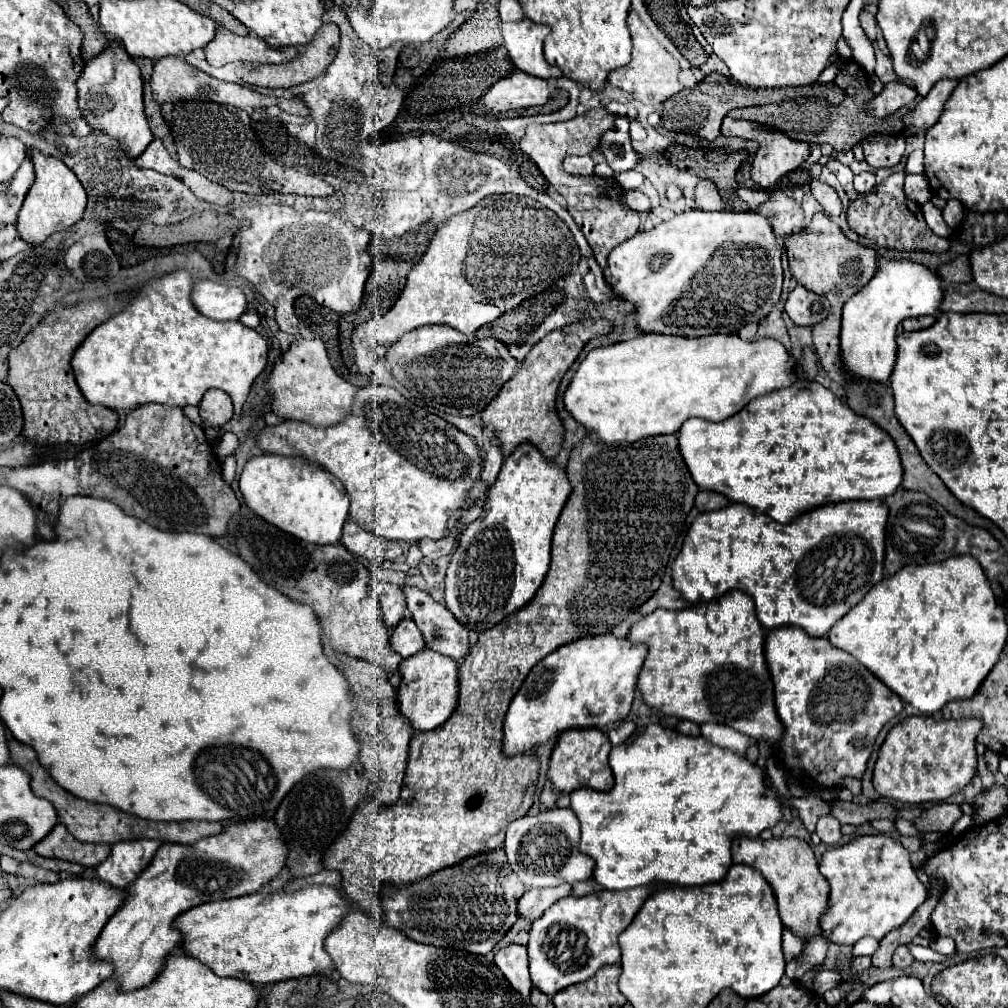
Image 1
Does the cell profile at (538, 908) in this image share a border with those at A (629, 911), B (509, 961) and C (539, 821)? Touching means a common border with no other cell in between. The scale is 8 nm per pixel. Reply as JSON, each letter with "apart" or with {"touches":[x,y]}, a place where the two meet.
{"A":{"touches":[550,906]},"B":"apart","C":{"touches":[550,886]}}

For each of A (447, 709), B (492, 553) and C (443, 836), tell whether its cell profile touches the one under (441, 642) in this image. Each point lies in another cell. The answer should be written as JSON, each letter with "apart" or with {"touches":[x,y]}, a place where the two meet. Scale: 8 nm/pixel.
{"A":{"touches":[443,654]},"B":{"touches":[455,617]},"C":{"touches":[466,654]}}

